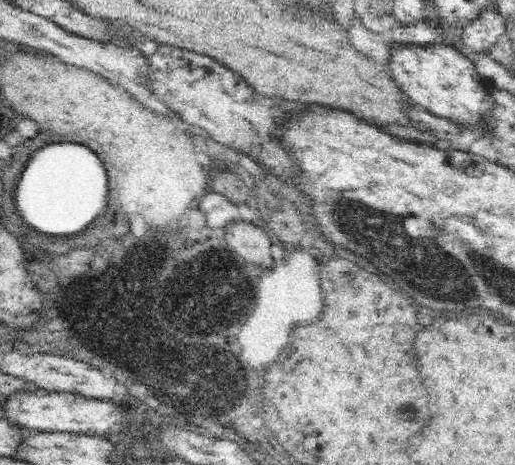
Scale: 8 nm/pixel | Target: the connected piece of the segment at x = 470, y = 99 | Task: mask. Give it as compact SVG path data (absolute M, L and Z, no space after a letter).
M434 42L425 47L397 46L393 51L393 63L391 71L394 80L402 93L407 93L407 99L413 105L421 105L423 110L431 111L437 117L455 125L461 132L480 132L484 137L495 137L495 101L483 83L483 76L477 69L477 61L474 58L463 55L463 51L453 48L449 43Z

